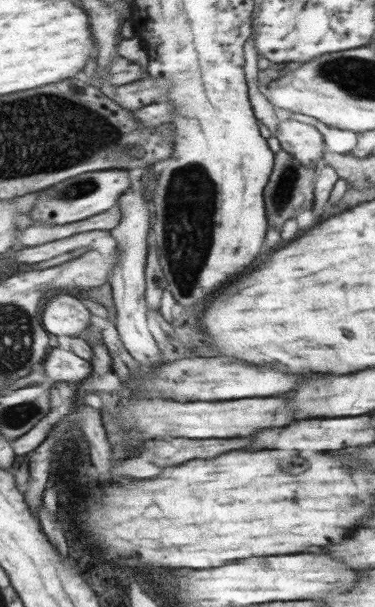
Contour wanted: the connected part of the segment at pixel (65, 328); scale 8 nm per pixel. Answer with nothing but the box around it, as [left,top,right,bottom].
[44,291,96,336]

